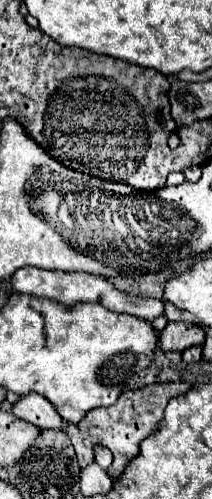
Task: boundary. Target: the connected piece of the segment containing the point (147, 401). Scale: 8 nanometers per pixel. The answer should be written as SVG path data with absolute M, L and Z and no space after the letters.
M164 382L164 384L150 384L150 386L140 388L140 390L126 390L118 398L116 404L112 404L108 408L94 408L78 424L68 424L66 426L66 434L72 440L72 446L76 450L80 468L86 468L88 464L94 462L94 446L102 444L114 456L114 460L112 460L112 464L110 464L110 468L106 472L108 472L108 476L112 480L118 480L118 476L124 472L126 464L134 456L138 456L140 442L146 436L150 436L150 432L164 418L166 402L170 398L174 398L174 396L186 394L188 390L190 390L190 384L182 384L182 382Z

